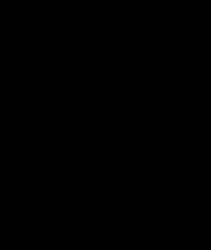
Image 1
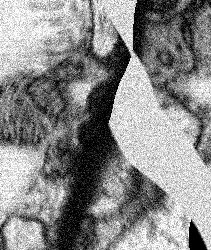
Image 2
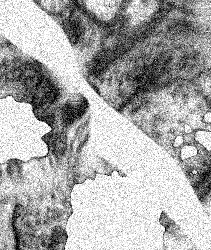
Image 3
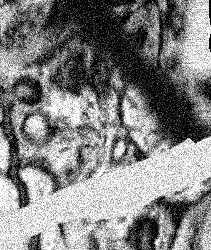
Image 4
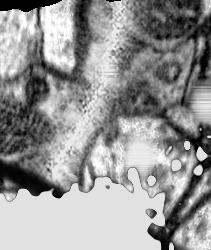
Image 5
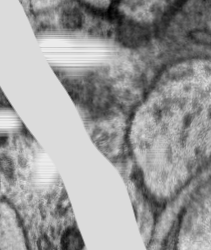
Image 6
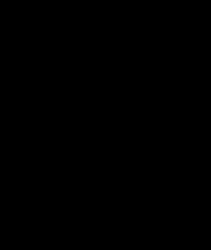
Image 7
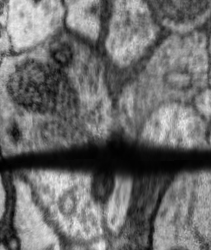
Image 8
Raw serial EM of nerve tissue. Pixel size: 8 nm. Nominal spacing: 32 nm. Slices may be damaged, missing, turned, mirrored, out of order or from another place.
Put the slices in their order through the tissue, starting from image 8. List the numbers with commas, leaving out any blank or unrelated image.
8, 6, 4, 5, 3, 2

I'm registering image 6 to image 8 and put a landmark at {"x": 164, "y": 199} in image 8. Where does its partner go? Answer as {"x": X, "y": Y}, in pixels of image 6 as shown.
{"x": 186, "y": 219}

